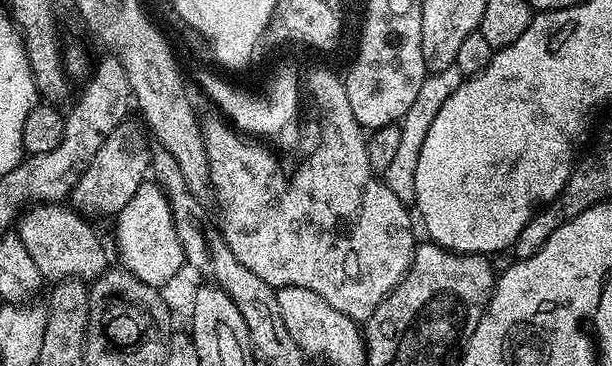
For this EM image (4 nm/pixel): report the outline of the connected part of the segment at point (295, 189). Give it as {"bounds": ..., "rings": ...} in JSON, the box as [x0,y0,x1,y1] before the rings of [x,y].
{"bounds":[201,68,416,322],"rings":[[[318,68],[310,77],[308,75],[305,77],[304,88],[308,93],[309,103],[311,100],[315,110],[318,111],[318,145],[315,146],[314,153],[290,177],[286,177],[281,162],[276,158],[278,156],[265,143],[247,138],[242,132],[235,130],[226,122],[221,124],[218,120],[210,120],[207,124],[205,121],[201,125],[202,142],[210,171],[212,197],[214,196],[215,202],[218,203],[216,220],[220,225],[222,238],[228,246],[228,250],[232,250],[232,254],[236,256],[236,262],[240,262],[240,266],[244,266],[252,274],[256,274],[256,278],[264,278],[264,282],[268,282],[270,288],[277,290],[282,287],[304,287],[305,290],[318,294],[320,298],[332,306],[333,310],[338,310],[357,322],[365,322],[376,310],[376,306],[380,306],[380,302],[390,295],[390,292],[401,283],[406,277],[406,273],[409,272],[410,263],[414,261],[416,247],[414,228],[410,225],[409,214],[406,213],[407,205],[396,198],[396,194],[392,194],[389,186],[370,169],[368,150],[366,149],[367,137],[364,135],[364,129],[356,122],[356,117],[352,115],[352,106],[348,106],[348,90],[345,79],[341,75],[337,76],[330,68]]]}

